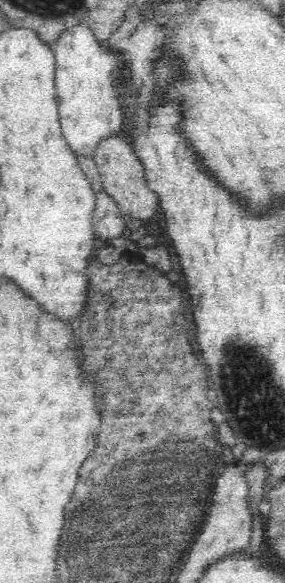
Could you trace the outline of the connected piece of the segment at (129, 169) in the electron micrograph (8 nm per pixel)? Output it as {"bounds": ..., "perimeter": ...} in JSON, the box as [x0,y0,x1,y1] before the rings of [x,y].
{"bounds":[94,136,158,221],"perimeter":[[[121,136],[103,140],[94,153],[95,166],[99,170],[102,191],[111,197],[120,208],[120,214],[127,221],[139,219],[139,221],[149,221],[155,217],[158,209],[157,194],[149,190],[145,183],[145,172],[133,145],[129,140]]]}

